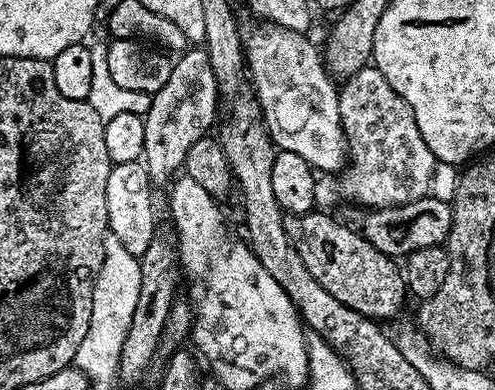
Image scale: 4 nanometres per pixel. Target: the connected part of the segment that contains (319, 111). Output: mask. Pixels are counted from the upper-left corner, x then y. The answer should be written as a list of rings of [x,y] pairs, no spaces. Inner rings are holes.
[[[256,25],[243,32],[246,71],[260,102],[260,118],[279,150],[298,153],[317,172],[339,172],[346,163],[340,124],[340,93],[328,74],[319,46],[288,28]],[[252,75],[252,79],[251,79]],[[333,83],[333,84],[332,84]]]

